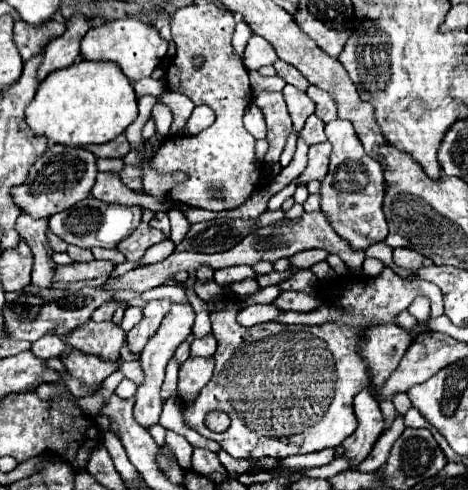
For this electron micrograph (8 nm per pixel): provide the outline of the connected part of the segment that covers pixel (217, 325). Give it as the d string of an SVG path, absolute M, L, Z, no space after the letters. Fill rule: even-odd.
M384 267L376 277L336 277L326 287L325 297L336 298L331 304L342 311L340 321L324 323L324 325L280 325L276 321L260 323L254 327L242 327L236 323L238 305L234 301L226 303L226 309L210 313L212 333L218 341L218 351L214 355L216 369L210 383L200 391L192 405L184 407L184 417L188 427L196 429L200 435L214 439L220 447L236 457L236 459L258 459L258 457L290 457L302 453L314 453L326 447L338 447L348 435L356 431L356 415L352 401L360 389L370 387L370 373L368 365L360 357L360 339L364 337L366 329L380 323L396 323L396 317L408 309L408 305L418 297L426 295L432 301L430 319L442 315L442 293L438 285L430 281L404 281L400 279L390 267ZM222 409L230 415L232 425L224 433L214 433L206 429L204 417L214 411Z

